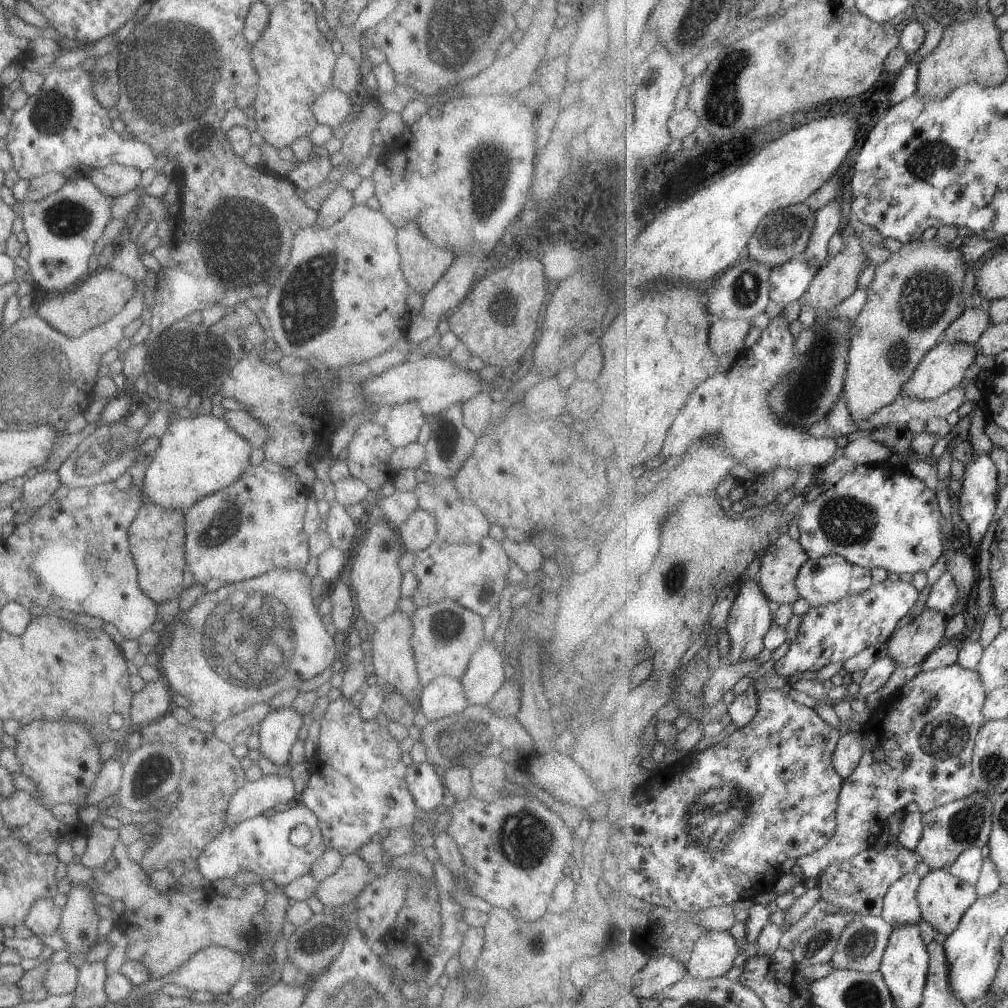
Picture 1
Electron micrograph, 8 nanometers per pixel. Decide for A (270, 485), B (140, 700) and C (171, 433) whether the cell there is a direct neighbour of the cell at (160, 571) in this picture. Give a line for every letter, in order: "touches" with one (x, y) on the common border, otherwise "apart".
A: touches (183, 539)
B: apart
C: touches (162, 507)

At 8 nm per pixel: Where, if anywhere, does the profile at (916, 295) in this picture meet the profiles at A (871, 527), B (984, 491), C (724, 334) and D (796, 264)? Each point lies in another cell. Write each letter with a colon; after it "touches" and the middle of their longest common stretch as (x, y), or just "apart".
A: apart
B: apart
C: apart
D: apart

